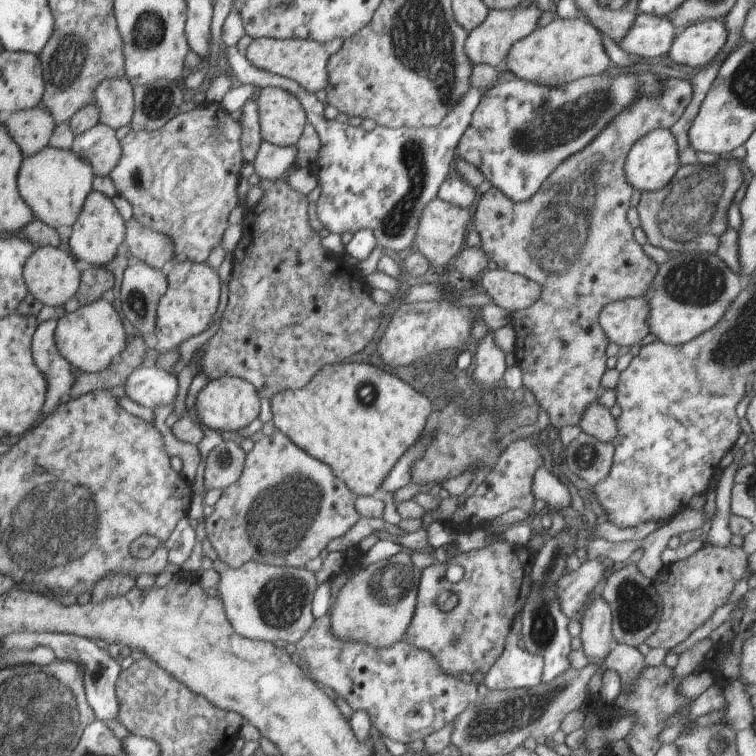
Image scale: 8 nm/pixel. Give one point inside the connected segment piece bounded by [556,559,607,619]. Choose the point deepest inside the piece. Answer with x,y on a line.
574,590

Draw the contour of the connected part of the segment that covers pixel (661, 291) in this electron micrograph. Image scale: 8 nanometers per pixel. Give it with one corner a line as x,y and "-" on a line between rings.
696,250
670,255
664,264
660,264
652,288
643,296
651,304
648,324
652,334
668,345
687,344
723,320
745,285
745,280
736,276
717,254

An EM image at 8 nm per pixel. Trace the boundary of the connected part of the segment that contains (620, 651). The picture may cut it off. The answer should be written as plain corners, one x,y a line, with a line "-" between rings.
615,643
604,666
614,670
620,676
621,688
626,690
628,684
636,682
638,674
644,670
645,664
646,658
637,647
626,643

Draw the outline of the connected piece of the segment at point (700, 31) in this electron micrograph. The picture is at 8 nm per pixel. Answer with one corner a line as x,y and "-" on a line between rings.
721,19
698,21
678,32
668,58
690,68
704,67
712,62
728,40
728,30

